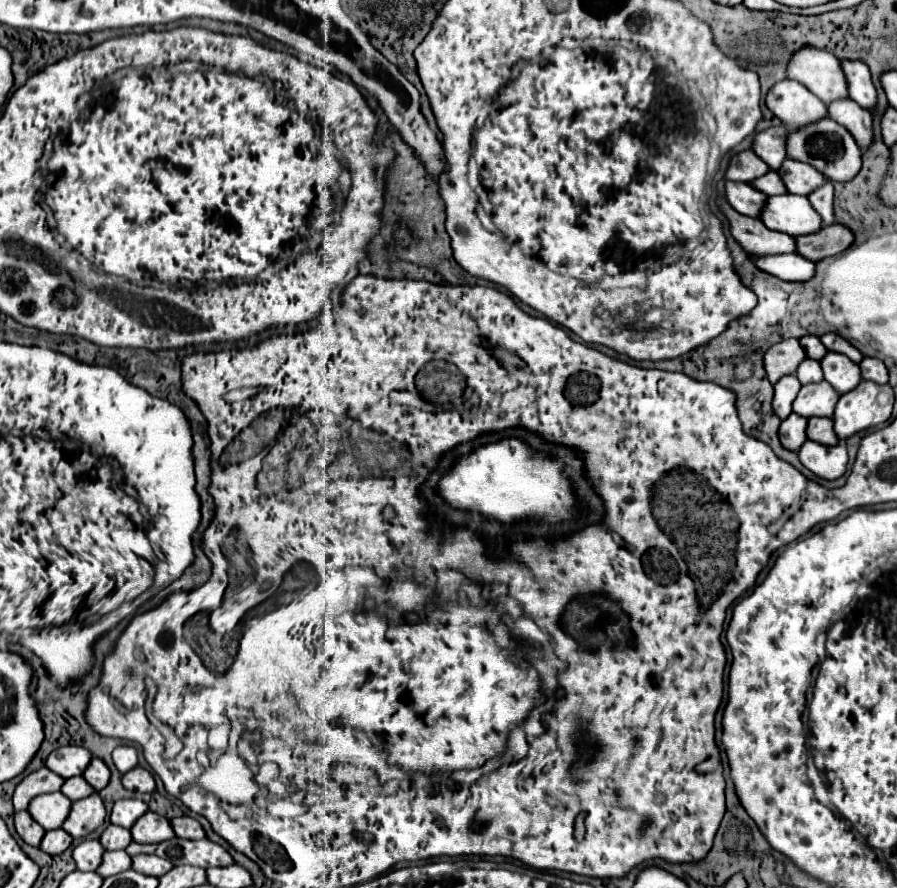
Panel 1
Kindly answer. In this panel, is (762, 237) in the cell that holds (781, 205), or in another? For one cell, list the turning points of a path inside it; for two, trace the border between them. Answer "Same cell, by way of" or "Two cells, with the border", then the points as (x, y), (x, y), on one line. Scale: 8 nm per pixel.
Two cells, with the border (760, 217), (760, 220), (764, 222), (764, 224), (770, 230), (777, 230), (778, 232), (784, 232), (784, 234), (791, 234), (793, 237), (796, 237)

